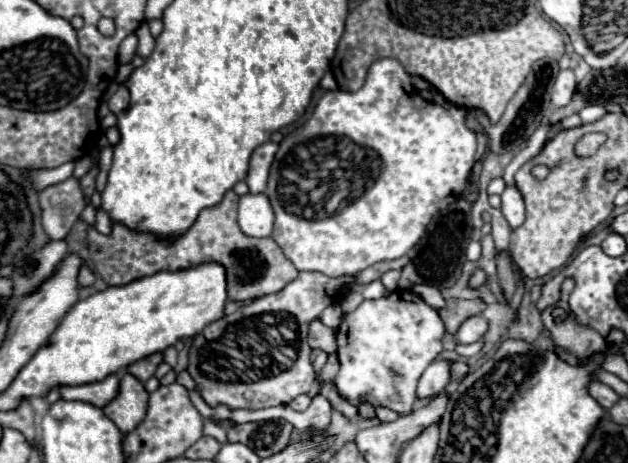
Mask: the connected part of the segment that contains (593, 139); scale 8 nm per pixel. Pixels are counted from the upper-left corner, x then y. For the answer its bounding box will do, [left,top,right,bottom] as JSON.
[575,133,605,157]

